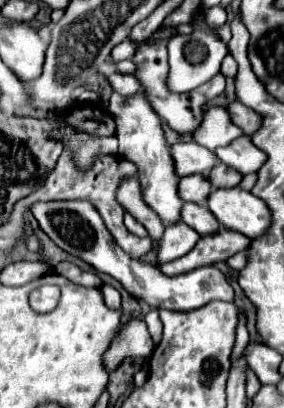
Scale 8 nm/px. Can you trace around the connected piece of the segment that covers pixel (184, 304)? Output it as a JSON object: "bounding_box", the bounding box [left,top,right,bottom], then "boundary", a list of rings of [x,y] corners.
{"bounding_box":[32,200,234,310],"boundary":[[[70,200],[70,202],[36,202],[32,204],[32,214],[38,220],[40,228],[46,230],[50,240],[66,250],[72,256],[94,266],[98,272],[104,272],[116,278],[122,288],[138,302],[146,302],[150,308],[166,308],[166,310],[196,310],[212,300],[234,302],[234,290],[228,284],[226,276],[216,266],[202,266],[178,276],[166,276],[158,266],[152,266],[144,260],[134,260],[110,236],[100,214],[90,202]]]}

